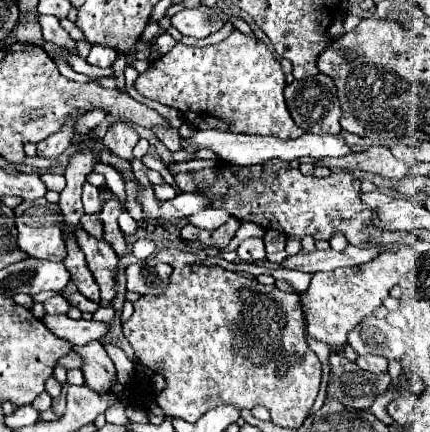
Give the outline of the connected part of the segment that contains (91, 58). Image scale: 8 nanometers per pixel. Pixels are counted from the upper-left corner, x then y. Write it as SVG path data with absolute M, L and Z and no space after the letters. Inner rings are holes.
M91 46L91 52L89 52L89 56L85 60L89 64L93 64L93 66L107 68L107 66L113 64L115 58L117 58L115 50L107 50L107 46Z

